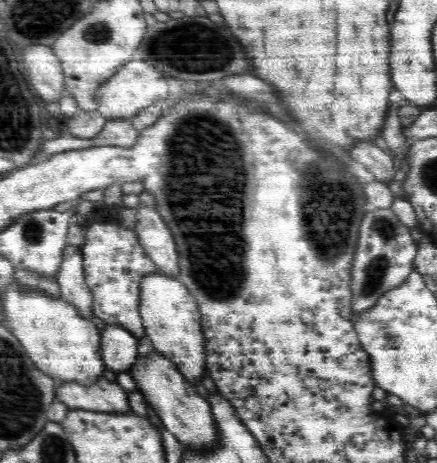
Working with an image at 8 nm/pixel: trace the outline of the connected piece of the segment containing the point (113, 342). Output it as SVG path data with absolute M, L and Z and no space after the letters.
M106 322L101 330L101 354L107 369L127 373L137 363L138 340L122 326Z

